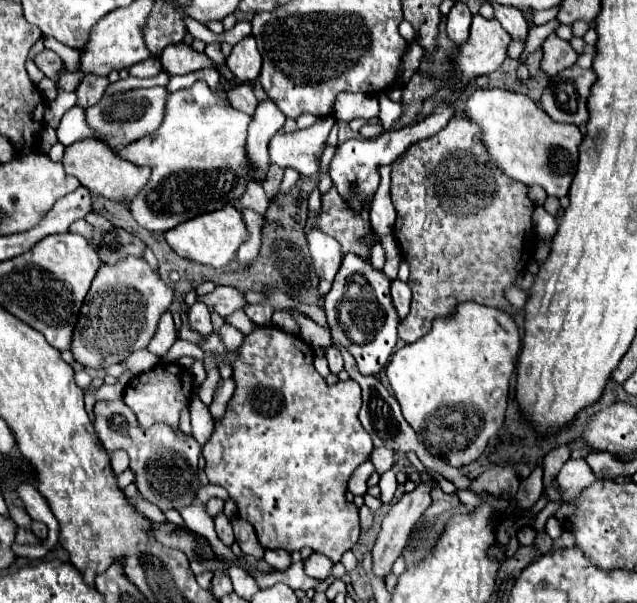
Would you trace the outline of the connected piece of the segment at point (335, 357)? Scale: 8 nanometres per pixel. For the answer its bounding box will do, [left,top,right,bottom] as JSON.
[327,347,343,373]

